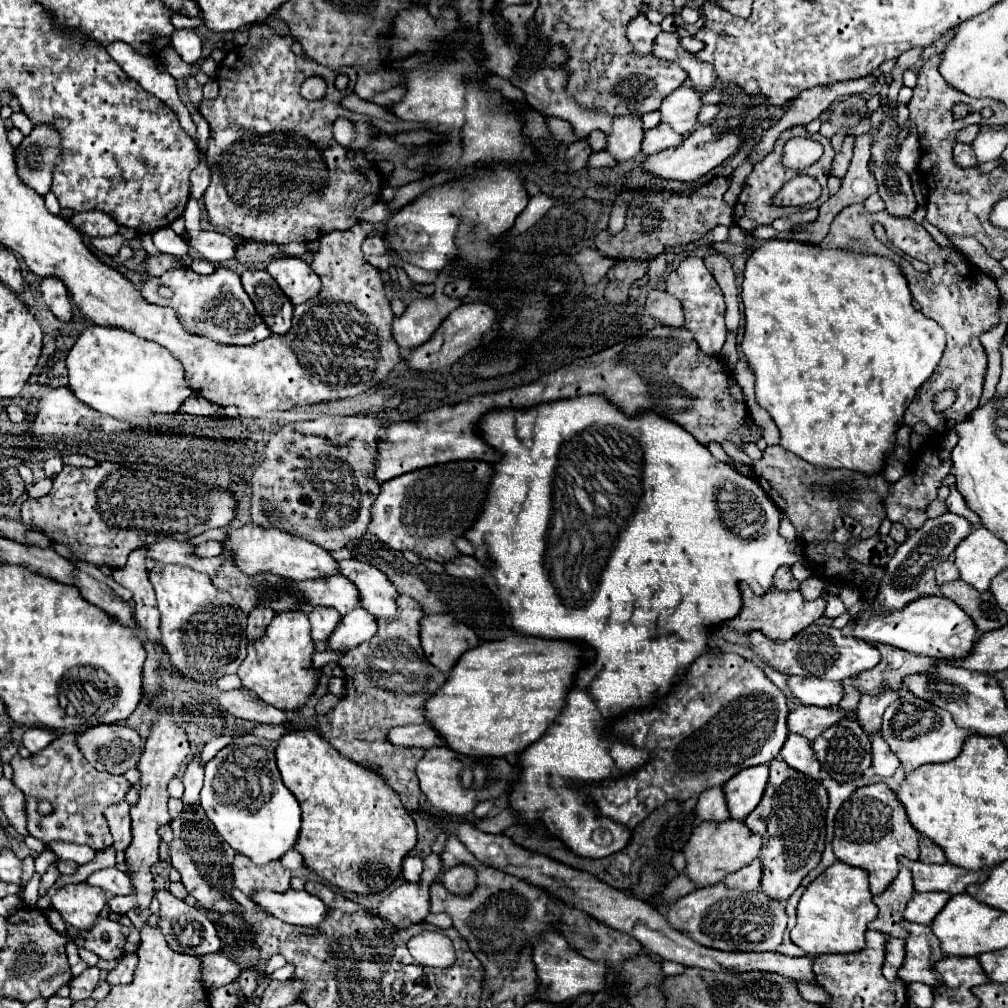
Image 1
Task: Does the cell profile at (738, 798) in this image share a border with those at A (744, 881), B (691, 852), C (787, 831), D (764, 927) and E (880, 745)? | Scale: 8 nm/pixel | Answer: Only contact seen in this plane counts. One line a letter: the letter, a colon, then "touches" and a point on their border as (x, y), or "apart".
A: apart
B: touches (737, 819)
C: touches (762, 796)
D: apart
E: apart

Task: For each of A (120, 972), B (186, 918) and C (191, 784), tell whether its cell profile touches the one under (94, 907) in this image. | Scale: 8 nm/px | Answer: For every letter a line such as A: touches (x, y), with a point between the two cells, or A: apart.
A: apart
B: apart
C: apart

